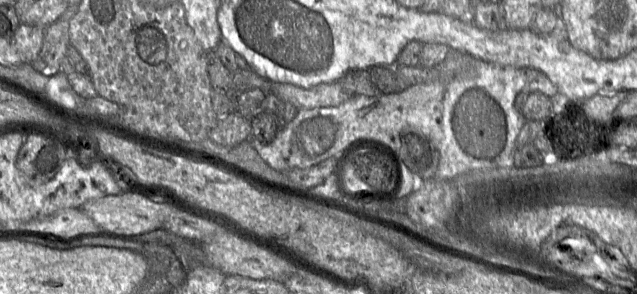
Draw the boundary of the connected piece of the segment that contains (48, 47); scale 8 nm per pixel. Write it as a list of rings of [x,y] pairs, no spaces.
[[[58,20],[45,28],[40,53],[30,65],[47,77],[58,74],[69,45],[69,22]]]

